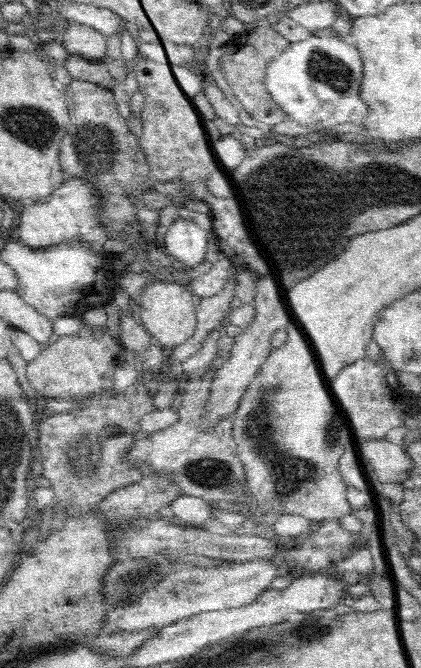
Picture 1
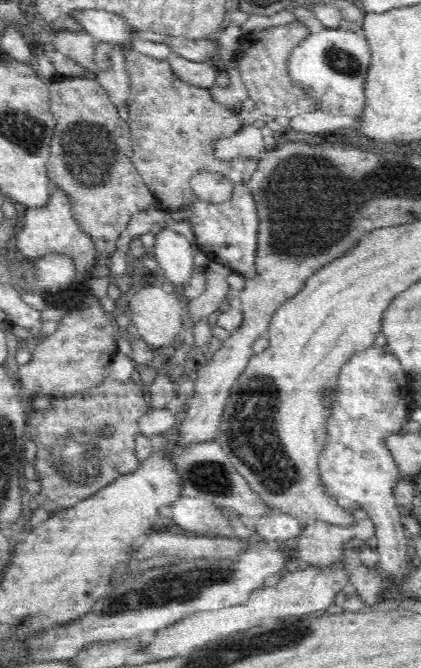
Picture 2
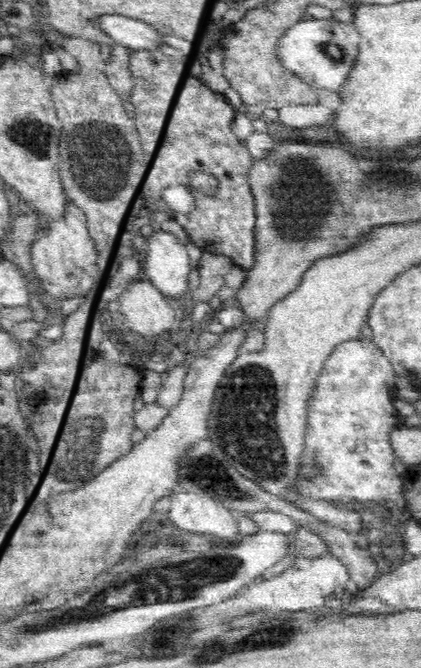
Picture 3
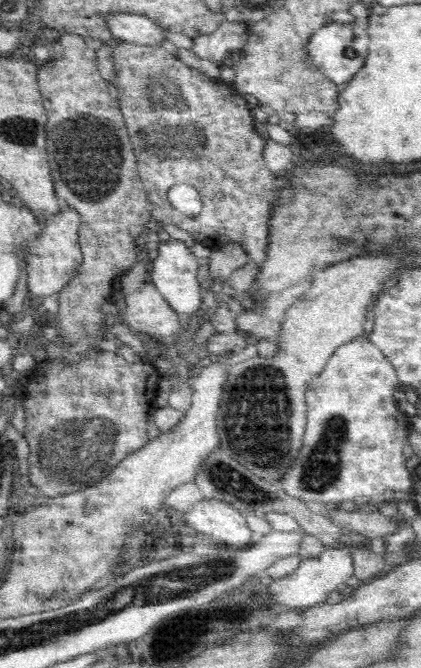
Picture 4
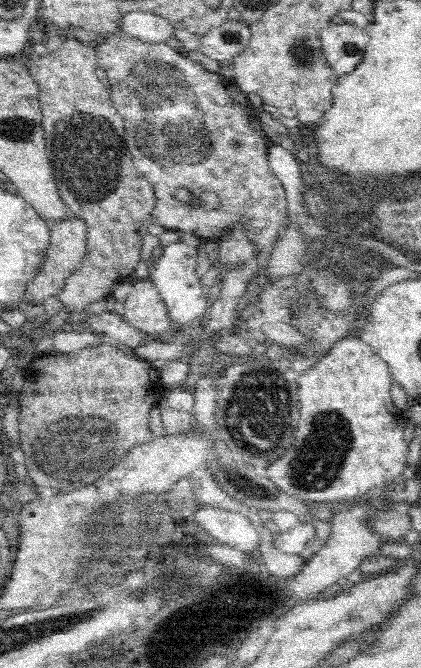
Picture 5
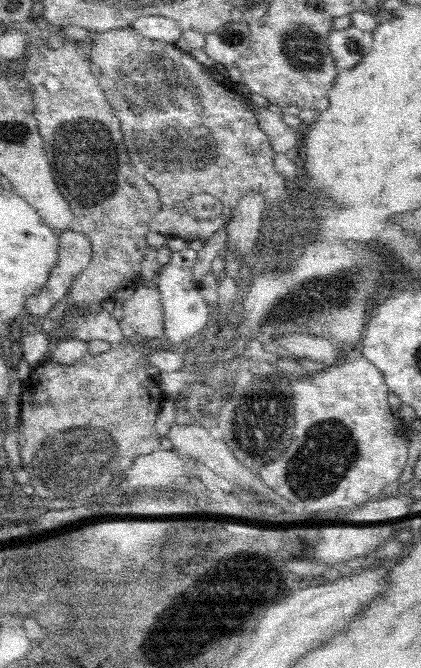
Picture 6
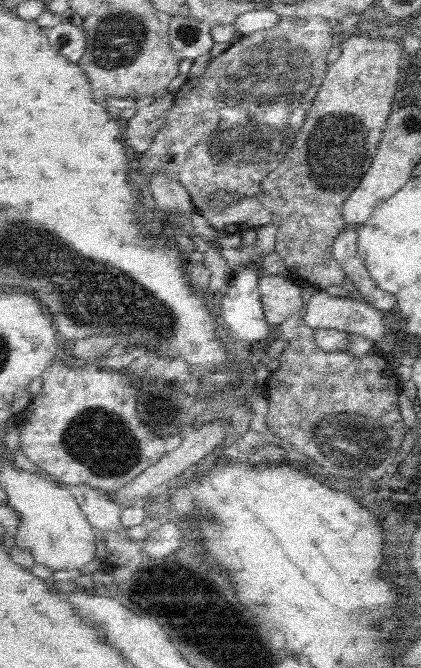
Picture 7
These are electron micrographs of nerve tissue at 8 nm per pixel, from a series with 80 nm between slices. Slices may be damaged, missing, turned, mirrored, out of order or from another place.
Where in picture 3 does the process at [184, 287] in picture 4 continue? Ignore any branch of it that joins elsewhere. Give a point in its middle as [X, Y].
[168, 266]

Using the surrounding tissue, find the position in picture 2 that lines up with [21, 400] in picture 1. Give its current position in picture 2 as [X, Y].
[17, 401]

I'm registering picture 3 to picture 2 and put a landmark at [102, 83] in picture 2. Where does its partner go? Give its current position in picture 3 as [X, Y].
[111, 87]

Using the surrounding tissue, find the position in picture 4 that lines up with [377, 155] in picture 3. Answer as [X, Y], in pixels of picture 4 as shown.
[386, 159]

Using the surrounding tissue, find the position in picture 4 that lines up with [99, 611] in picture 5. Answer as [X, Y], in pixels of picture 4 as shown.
[99, 611]

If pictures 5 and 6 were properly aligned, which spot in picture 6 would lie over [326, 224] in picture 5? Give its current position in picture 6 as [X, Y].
[327, 230]

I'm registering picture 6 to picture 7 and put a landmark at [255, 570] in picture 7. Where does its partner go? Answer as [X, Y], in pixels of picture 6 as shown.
[163, 557]

